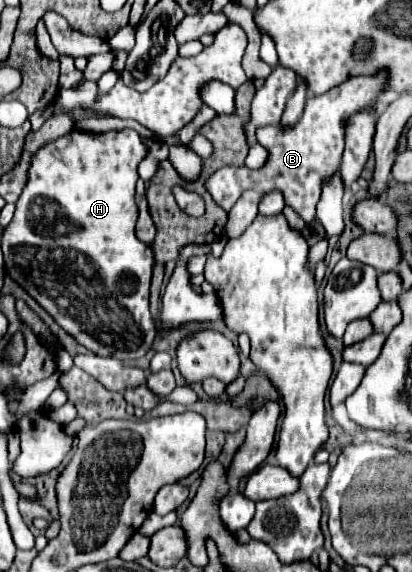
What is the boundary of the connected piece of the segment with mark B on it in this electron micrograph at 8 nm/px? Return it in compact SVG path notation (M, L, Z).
M378 70L370 76L354 76L342 82L342 86L336 86L330 92L308 100L304 106L304 114L296 122L296 126L288 130L284 130L282 126L258 128L256 138L270 152L268 162L258 170L250 170L246 166L224 166L206 180L206 190L210 192L214 202L226 212L246 190L258 190L260 194L278 190L282 192L286 206L296 210L306 222L306 226L312 226L316 222L316 204L320 200L322 186L340 170L346 120L356 112L374 112L378 106L378 98L386 90L386 86L388 70Z

